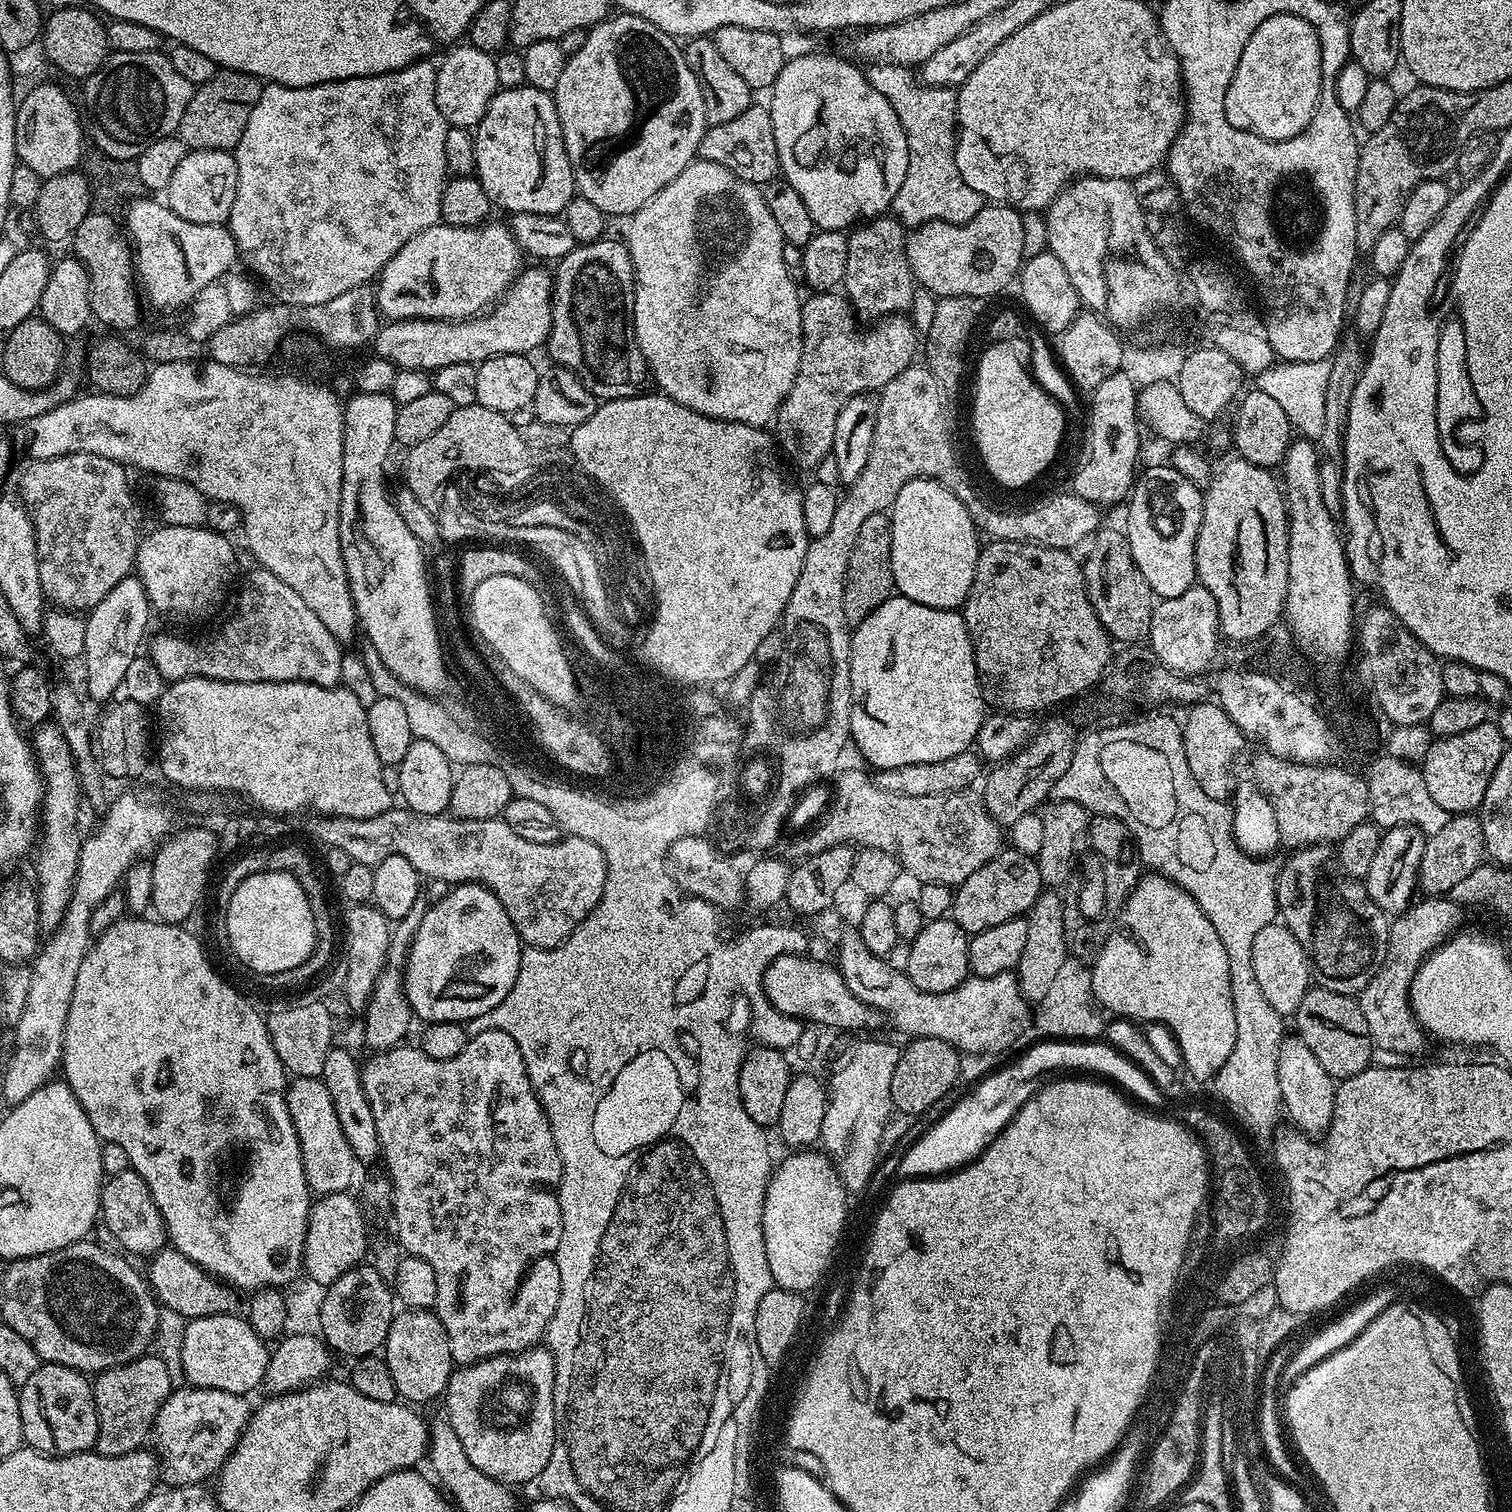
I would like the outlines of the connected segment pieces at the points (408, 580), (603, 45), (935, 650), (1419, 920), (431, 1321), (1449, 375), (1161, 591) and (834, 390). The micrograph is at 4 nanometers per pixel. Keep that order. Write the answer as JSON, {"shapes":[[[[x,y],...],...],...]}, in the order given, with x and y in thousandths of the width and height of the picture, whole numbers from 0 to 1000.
{"shapes":[[[[235,258],[232,260],[231,262],[229,263],[229,267],[228,267],[228,289],[226,290],[226,329],[225,330],[225,345],[224,345],[224,351],[225,351],[225,360],[226,361],[226,369],[228,370],[228,374],[229,374],[229,382],[230,383],[230,387],[231,388],[231,393],[233,394],[233,397],[234,398],[234,401],[235,401],[235,409],[237,411],[237,415],[239,416],[240,420],[241,418],[243,420],[243,425],[246,427],[247,430],[250,431],[250,435],[253,435],[253,438],[255,438],[255,440],[258,440],[258,443],[260,446],[263,447],[264,450],[266,451],[269,451],[269,454],[271,454],[272,455],[275,455],[278,458],[280,458],[282,460],[286,462],[293,461],[293,458],[296,455],[296,442],[298,442],[298,439],[296,436],[293,437],[293,434],[295,434],[295,429],[292,425],[292,418],[290,415],[290,409],[289,409],[289,403],[287,401],[287,392],[284,388],[284,385],[283,388],[283,381],[280,379],[280,366],[281,363],[279,362],[278,358],[271,352],[270,348],[269,348],[268,345],[266,344],[266,341],[262,337],[261,330],[258,327],[257,328],[257,323],[254,321],[254,309],[257,307],[257,301],[259,300],[259,296],[261,297],[261,292],[262,290],[262,288],[261,287],[261,279],[262,278],[262,271],[263,268],[261,265],[259,264],[259,261],[256,259],[253,259],[253,261],[242,261],[241,259]]],[[[405,9],[397,16],[394,16],[388,19],[388,22],[388,28],[385,28],[385,33],[382,33],[376,38],[374,46],[372,46],[372,52],[369,54],[366,62],[369,81],[372,83],[372,91],[374,97],[374,102],[377,104],[378,114],[381,118],[382,128],[396,136],[396,139],[399,141],[400,144],[413,143],[412,144],[415,144],[427,134],[432,132],[435,126],[438,126],[438,123],[446,120],[446,118],[448,118],[448,115],[451,115],[451,112],[454,112],[454,110],[461,105],[463,95],[466,91],[466,85],[468,82],[464,67],[464,60],[462,52],[454,41],[452,31],[448,28],[448,24],[441,24],[438,20],[435,20],[435,17],[427,15],[427,12]]],[[[591,393],[578,406],[565,413],[563,418],[563,435],[562,435],[562,451],[563,452],[563,469],[562,470],[562,489],[566,495],[577,505],[577,509],[604,507],[604,504],[623,504],[623,501],[631,501],[631,499],[641,497],[646,492],[646,487],[652,476],[652,464],[648,457],[648,449],[646,445],[646,436],[643,432],[643,423],[638,413],[637,407],[634,404],[626,402],[610,401],[602,396]]],[[[945,593],[944,594],[937,595],[932,600],[931,603],[925,604],[919,610],[917,634],[914,636],[911,644],[909,644],[909,647],[906,647],[905,651],[898,657],[898,663],[901,668],[901,673],[903,673],[905,683],[906,684],[908,691],[912,695],[913,693],[915,696],[924,696],[925,698],[929,698],[931,696],[939,696],[941,694],[943,683],[938,675],[937,675],[937,671],[934,669],[934,663],[931,662],[931,655],[934,651],[935,644],[938,642],[940,636],[942,636],[942,632],[952,626],[958,619],[961,618],[962,615],[965,614],[968,612],[966,610],[968,608],[968,603],[969,601],[966,599],[963,598],[958,594]]],[[[271,865],[261,868],[253,892],[258,911],[261,911],[263,924],[272,930],[290,927],[296,919],[300,907],[298,885],[295,877],[282,865]]],[[[960,210],[952,215],[950,221],[950,281],[951,290],[959,308],[966,313],[977,312],[982,306],[981,298],[978,294],[963,289],[966,280],[970,281],[980,274],[980,269],[978,269],[978,263],[975,255],[972,253],[972,247],[970,242],[970,218],[965,210]]],[[[772,306],[765,307],[753,313],[751,319],[749,321],[747,330],[745,331],[746,348],[745,353],[749,366],[750,372],[755,378],[758,385],[761,386],[761,390],[765,396],[779,396],[779,393],[784,393],[788,387],[792,386],[791,382],[791,356],[795,345],[795,335],[796,327],[791,323],[788,319],[782,315],[779,311],[775,310]]],[[[540,192],[535,195],[530,201],[530,239],[528,242],[528,247],[525,250],[525,255],[522,255],[522,261],[517,266],[513,272],[512,278],[512,290],[515,298],[521,302],[529,310],[539,311],[542,306],[550,301],[552,295],[552,284],[554,279],[554,274],[562,266],[562,263],[569,261],[577,261],[585,257],[597,245],[604,243],[607,235],[607,225],[606,228],[606,217],[598,208],[586,209],[579,212],[577,217],[569,220],[566,215],[567,207],[561,200],[561,196],[555,192]]]]}

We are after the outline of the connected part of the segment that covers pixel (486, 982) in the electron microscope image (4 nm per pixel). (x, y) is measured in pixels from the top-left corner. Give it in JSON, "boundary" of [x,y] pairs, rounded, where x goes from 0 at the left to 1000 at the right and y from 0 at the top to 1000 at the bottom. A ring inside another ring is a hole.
{"boundary":[[[319,585],[297,587],[295,594],[288,596],[282,602],[267,636],[267,657],[274,674],[280,677],[307,677],[321,671],[321,668],[327,668],[327,665],[337,657],[337,652],[340,652],[340,647],[343,647],[345,629],[345,622],[343,615],[340,615],[340,610],[337,610],[337,604],[335,604],[335,599],[332,599],[323,587]]]}

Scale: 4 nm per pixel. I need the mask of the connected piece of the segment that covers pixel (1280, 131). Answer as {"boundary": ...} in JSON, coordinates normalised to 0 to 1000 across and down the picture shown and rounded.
{"boundary":[[[841,10],[829,20],[827,26],[824,28],[823,32],[821,33],[821,38],[819,40],[819,44],[813,57],[812,58],[811,67],[809,68],[811,79],[817,85],[829,87],[839,93],[851,93],[857,91],[865,85],[870,74],[874,62],[874,50],[874,28],[869,17],[858,10]]]}

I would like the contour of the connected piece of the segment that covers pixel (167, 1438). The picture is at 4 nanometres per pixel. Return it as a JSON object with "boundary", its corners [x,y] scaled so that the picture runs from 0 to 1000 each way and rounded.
{"boundary":[[[126,917],[117,917],[107,927],[107,930],[103,936],[102,945],[102,955],[103,952],[103,962],[107,969],[107,979],[109,982],[132,981],[142,977],[146,973],[146,969],[151,966],[159,953],[159,949],[164,942],[164,939],[168,933],[167,929],[164,929],[161,923],[158,921],[150,921],[149,919],[139,919],[138,918],[128,918]]]}

